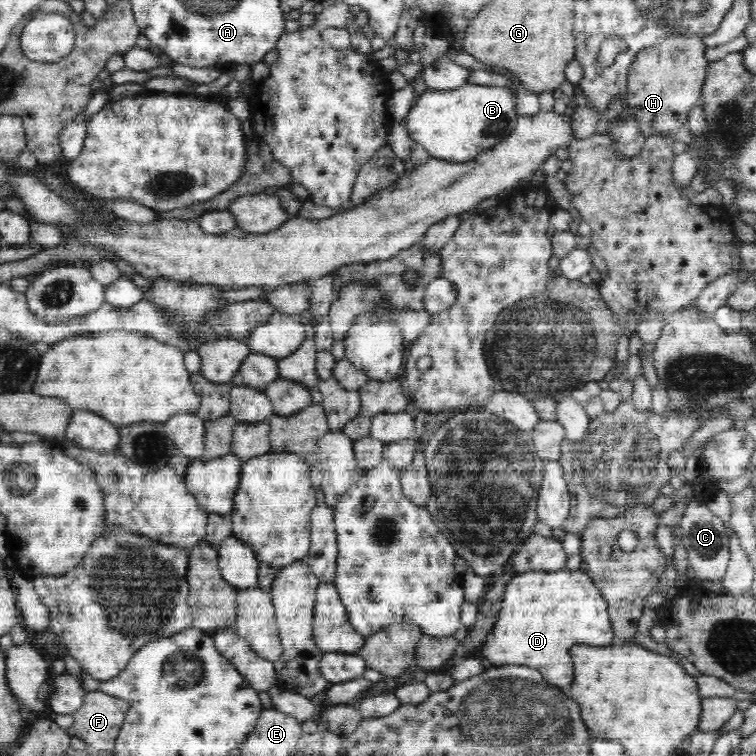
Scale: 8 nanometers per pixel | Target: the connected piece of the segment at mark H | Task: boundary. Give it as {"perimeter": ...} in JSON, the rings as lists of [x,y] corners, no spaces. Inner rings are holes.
{"perimeter":[[[674,34],[674,36],[664,37],[662,41],[651,45],[650,48],[640,50],[638,56],[635,56],[628,70],[628,88],[624,104],[631,115],[637,118],[638,128],[646,139],[654,136],[655,133],[660,136],[674,137],[674,133],[686,123],[692,106],[698,102],[707,75],[709,60],[705,57],[705,50],[705,44],[700,36]]]}

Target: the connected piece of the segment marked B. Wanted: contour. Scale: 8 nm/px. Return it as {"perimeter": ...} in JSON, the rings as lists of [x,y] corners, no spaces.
{"perimeter":[[[466,83],[460,88],[443,91],[427,88],[420,96],[416,95],[405,118],[405,125],[410,138],[421,144],[431,158],[466,162],[500,144],[514,130],[519,116],[516,111],[516,95],[508,87]]]}

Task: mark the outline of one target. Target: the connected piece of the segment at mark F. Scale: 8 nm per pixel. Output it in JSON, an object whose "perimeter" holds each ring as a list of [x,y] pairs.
{"perimeter":[[[89,691],[85,694],[82,706],[74,712],[74,734],[88,745],[87,751],[95,755],[99,751],[113,751],[120,728],[125,721],[130,703],[127,700],[110,696],[105,692]]]}

